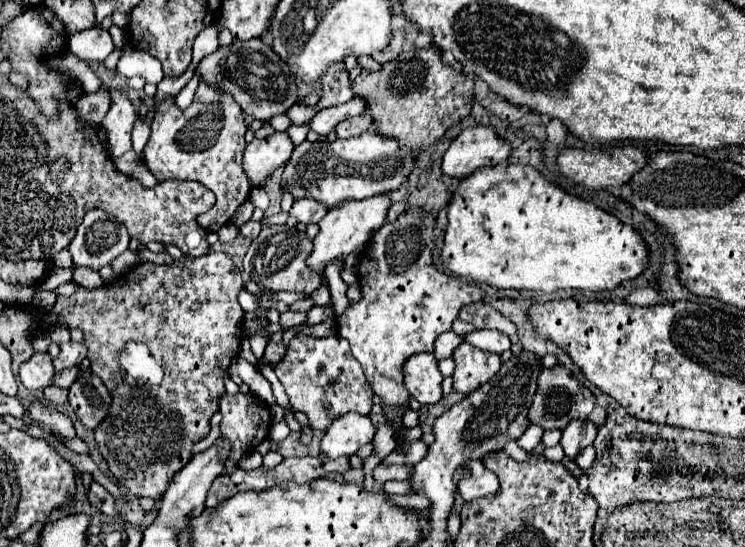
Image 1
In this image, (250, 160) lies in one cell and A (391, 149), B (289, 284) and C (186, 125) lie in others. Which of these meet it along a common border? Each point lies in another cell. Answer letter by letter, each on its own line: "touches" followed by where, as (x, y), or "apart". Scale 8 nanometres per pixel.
A: touches (290, 155)
B: apart
C: touches (242, 167)

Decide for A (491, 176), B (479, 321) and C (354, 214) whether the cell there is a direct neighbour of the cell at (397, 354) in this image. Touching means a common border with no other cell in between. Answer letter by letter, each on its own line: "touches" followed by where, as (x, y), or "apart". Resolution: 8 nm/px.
A: touches (459, 276)
B: touches (460, 309)
C: touches (371, 237)

